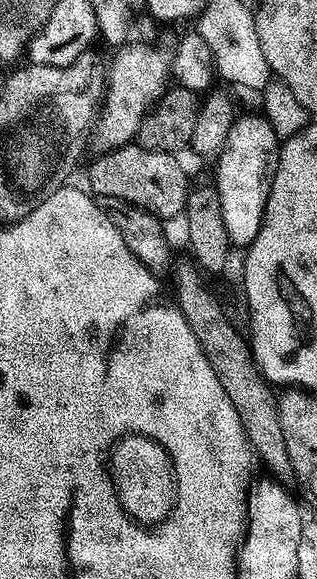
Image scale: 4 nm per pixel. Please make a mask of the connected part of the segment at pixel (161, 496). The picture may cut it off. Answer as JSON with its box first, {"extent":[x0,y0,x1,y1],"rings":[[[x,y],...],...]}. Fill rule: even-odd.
{"extent":[108,433,172,527],"rings":[[[136,433],[120,437],[108,452],[108,468],[120,505],[128,516],[144,527],[162,520],[172,504],[171,473],[160,448]]]}

